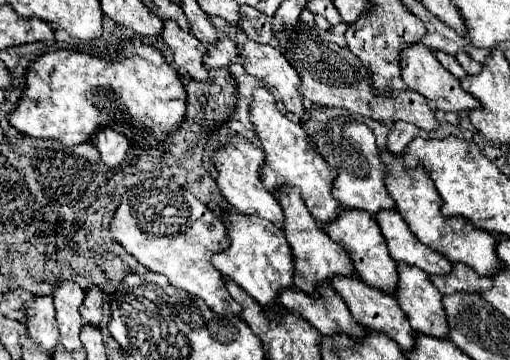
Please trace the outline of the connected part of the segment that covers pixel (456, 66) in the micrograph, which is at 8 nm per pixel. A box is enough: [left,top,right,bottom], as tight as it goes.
[435,52,467,80]

